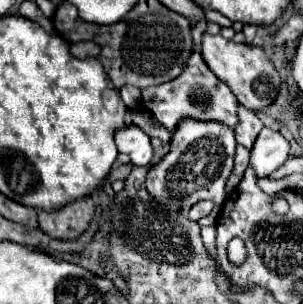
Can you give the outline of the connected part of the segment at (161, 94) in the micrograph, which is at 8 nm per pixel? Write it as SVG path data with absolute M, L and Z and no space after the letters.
M192 53L188 65L184 67L184 73L168 83L162 83L158 87L146 87L142 89L142 111L148 111L160 125L164 125L168 131L176 131L178 123L182 119L196 119L196 121L218 121L222 125L228 125L230 129L236 129L238 125L238 101L236 95L228 89L226 83L222 83L206 65L200 53Z

